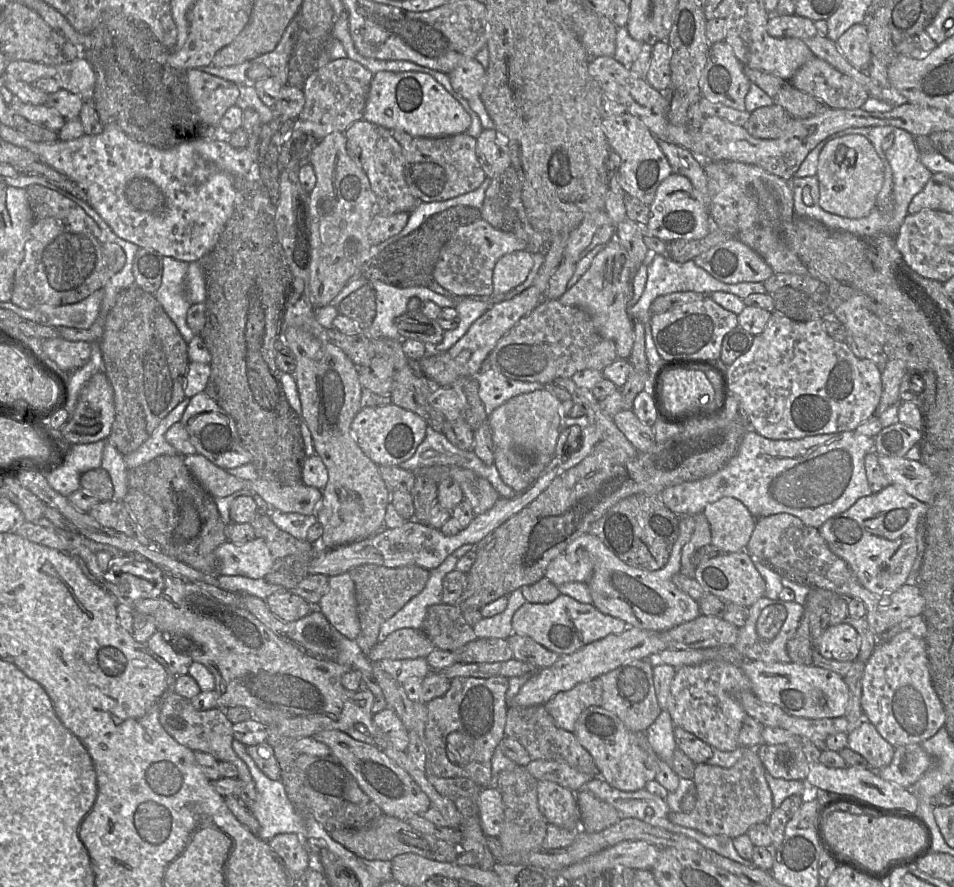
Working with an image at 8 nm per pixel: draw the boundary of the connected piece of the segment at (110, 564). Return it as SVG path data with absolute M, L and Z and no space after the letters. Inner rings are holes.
M45 517L36 524L54 532L62 540L67 547L67 552L64 553L79 556L96 580L116 597L118 604L128 606L134 613L152 616L156 630L164 633L165 637L175 643L178 649L190 657L193 662L202 664L212 673L215 681L214 691L217 694L216 708L225 710L235 706L245 707L250 711L251 717L261 722L266 728L274 728L280 735L294 740L302 737L313 737L314 734L323 730L336 729L345 732L355 740L373 745L415 780L429 797L431 806L438 809L446 819L448 827L461 828L462 815L454 802L438 793L428 782L424 772L415 766L407 752L397 749L387 735L374 723L372 706L375 695L369 689L351 691L342 685L341 677L353 669L351 666L340 665L334 660L325 660L308 655L299 647L282 640L247 609L225 605L201 594L195 594L189 590L185 581L169 575L149 560L146 563L135 558L128 560L125 555L134 552L121 551L111 545L90 540L78 532L59 529ZM126 563L133 563L133 565L143 569L143 576L139 577L140 570L138 568L125 569ZM118 569L121 570L120 573L127 573L135 577L130 582L130 587L126 589L126 592L111 582L111 578L116 577L113 573Z

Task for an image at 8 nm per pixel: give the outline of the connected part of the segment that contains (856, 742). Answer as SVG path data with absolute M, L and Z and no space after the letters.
M863 721L847 736L848 747L862 755L871 769L881 770L891 763L895 747L879 734L870 721Z

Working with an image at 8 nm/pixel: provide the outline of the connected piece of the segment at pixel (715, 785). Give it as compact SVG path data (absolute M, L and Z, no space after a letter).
M744 748L741 758L731 767L700 763L695 765L693 781L697 801L689 813L670 812L669 820L677 825L697 830L705 835L725 835L735 838L758 823L767 823L774 810L771 789L765 779L766 769L757 748Z

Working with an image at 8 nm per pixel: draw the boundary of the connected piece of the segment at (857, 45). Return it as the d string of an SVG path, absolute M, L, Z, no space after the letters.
M855 24L835 42L846 60L856 69L868 72L872 57L864 24Z

